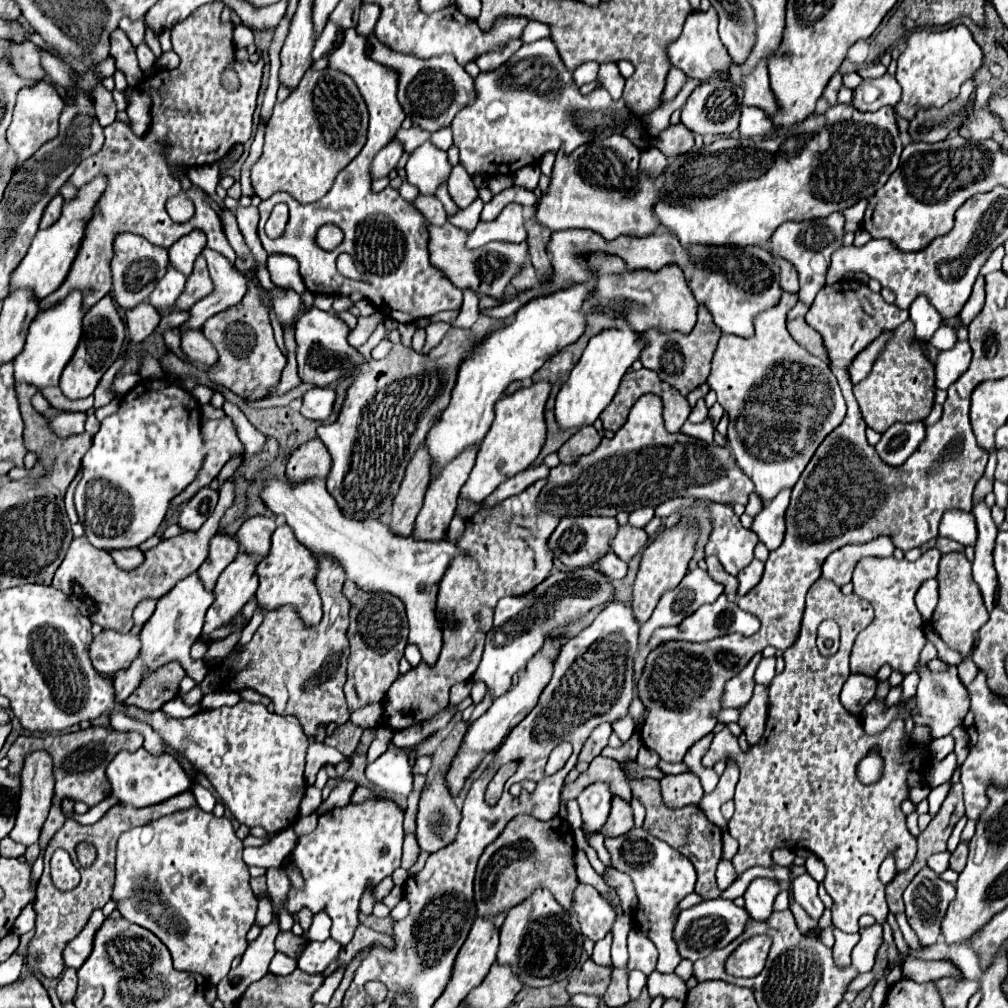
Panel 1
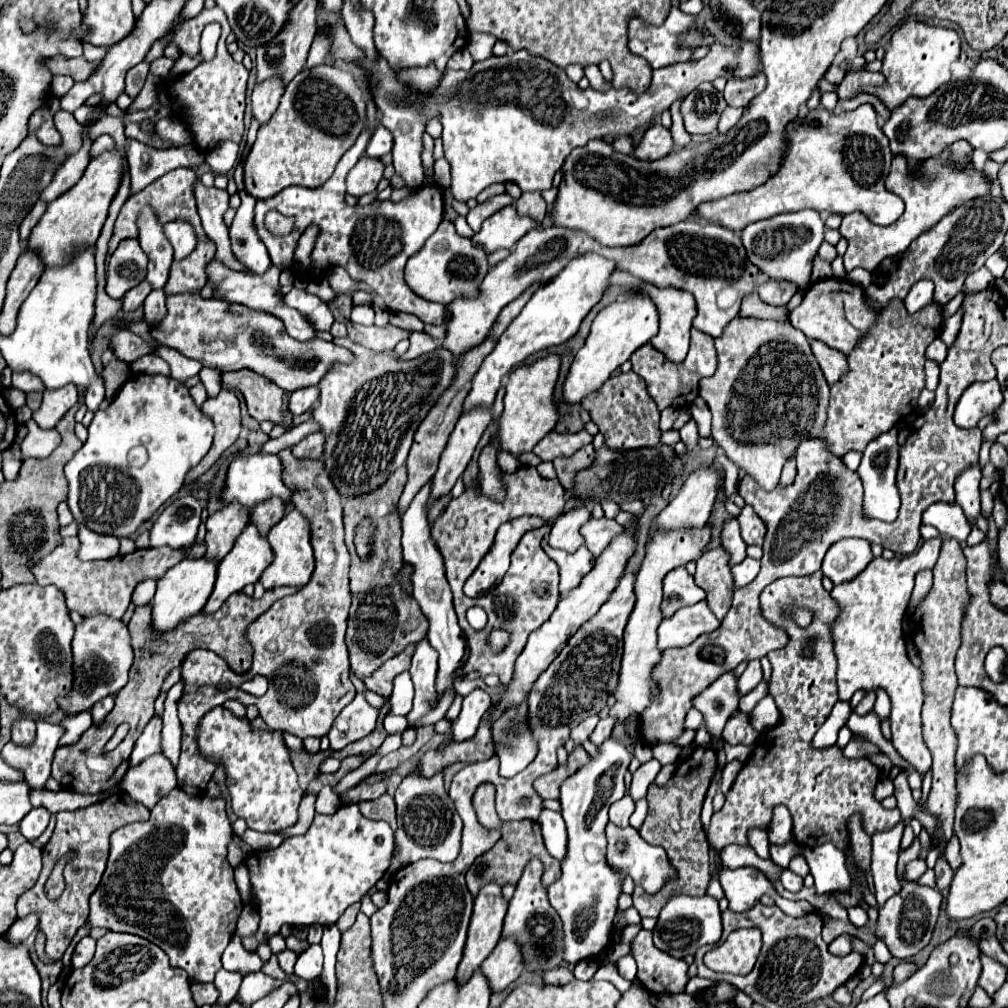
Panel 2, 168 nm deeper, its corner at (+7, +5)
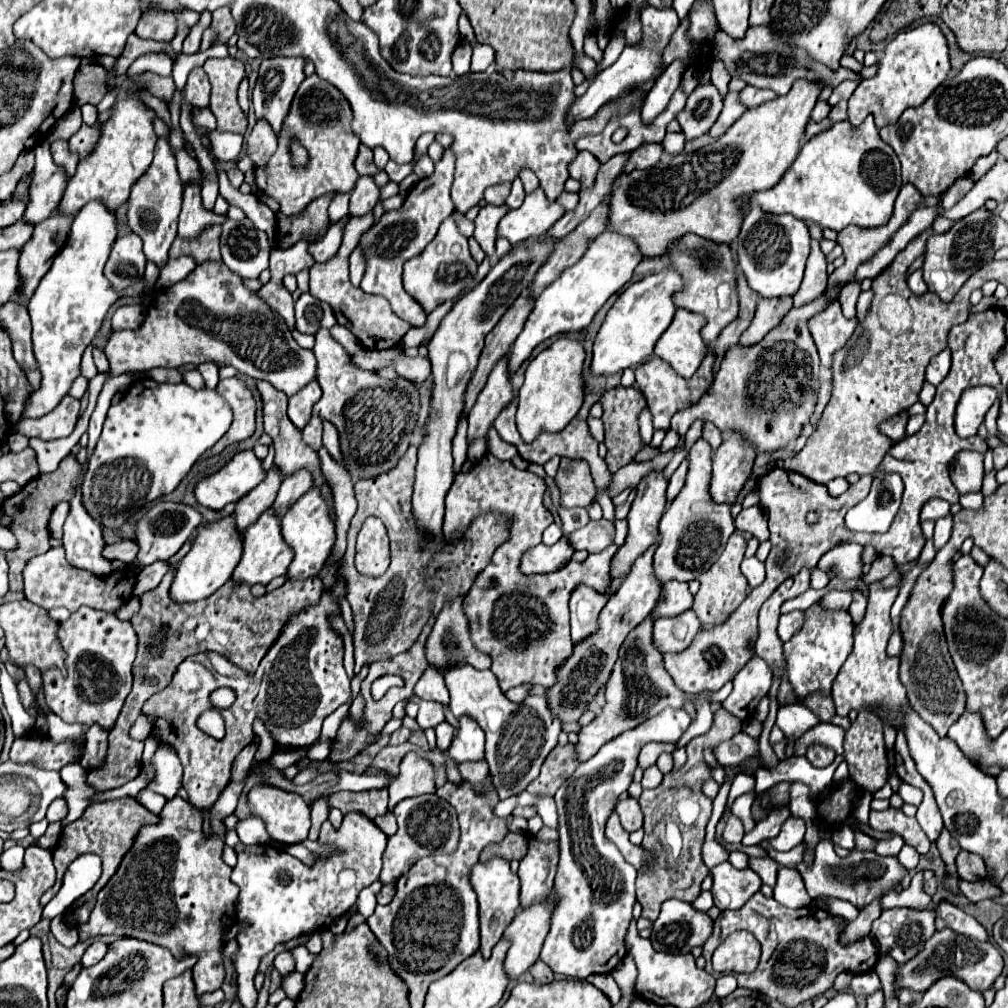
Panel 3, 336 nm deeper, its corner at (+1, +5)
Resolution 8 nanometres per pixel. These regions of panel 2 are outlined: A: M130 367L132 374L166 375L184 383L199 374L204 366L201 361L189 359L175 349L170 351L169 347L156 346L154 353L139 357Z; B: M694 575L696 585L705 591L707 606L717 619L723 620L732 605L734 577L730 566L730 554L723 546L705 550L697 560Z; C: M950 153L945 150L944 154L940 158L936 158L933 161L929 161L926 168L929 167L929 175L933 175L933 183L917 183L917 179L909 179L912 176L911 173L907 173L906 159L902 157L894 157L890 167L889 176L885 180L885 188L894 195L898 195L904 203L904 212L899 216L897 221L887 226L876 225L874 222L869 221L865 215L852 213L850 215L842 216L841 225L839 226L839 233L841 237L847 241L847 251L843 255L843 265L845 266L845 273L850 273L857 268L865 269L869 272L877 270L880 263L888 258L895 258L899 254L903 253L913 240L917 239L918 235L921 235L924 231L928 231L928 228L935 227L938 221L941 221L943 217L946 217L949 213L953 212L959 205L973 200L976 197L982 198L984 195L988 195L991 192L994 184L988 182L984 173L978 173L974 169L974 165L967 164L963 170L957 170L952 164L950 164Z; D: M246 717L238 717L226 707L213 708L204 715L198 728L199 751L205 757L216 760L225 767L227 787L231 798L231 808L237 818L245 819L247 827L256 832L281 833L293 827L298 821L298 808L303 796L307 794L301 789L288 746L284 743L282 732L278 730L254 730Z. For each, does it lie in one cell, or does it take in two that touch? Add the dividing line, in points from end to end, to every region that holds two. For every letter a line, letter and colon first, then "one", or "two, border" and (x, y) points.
A: two, border (153, 353), (160, 356), (166, 362), (170, 375)
B: one
C: one
D: one

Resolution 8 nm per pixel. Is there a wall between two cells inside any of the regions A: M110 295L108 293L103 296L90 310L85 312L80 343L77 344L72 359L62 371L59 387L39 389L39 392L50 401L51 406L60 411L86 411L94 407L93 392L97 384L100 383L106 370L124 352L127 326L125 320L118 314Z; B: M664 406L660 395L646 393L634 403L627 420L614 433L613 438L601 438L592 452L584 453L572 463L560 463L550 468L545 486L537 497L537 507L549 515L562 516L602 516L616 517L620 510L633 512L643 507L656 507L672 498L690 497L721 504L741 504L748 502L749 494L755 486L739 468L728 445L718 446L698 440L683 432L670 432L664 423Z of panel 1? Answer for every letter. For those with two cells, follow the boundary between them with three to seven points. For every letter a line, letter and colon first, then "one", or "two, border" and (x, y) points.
A: two, border (59, 386), (70, 398), (92, 395)
B: one

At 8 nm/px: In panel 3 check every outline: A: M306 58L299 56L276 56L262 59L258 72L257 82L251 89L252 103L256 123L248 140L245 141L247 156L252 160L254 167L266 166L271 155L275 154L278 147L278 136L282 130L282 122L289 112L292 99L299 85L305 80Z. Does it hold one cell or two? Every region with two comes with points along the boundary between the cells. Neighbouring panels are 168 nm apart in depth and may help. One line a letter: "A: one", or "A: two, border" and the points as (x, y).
A: two, border (257, 120), (261, 117), (264, 118), (278, 135)

